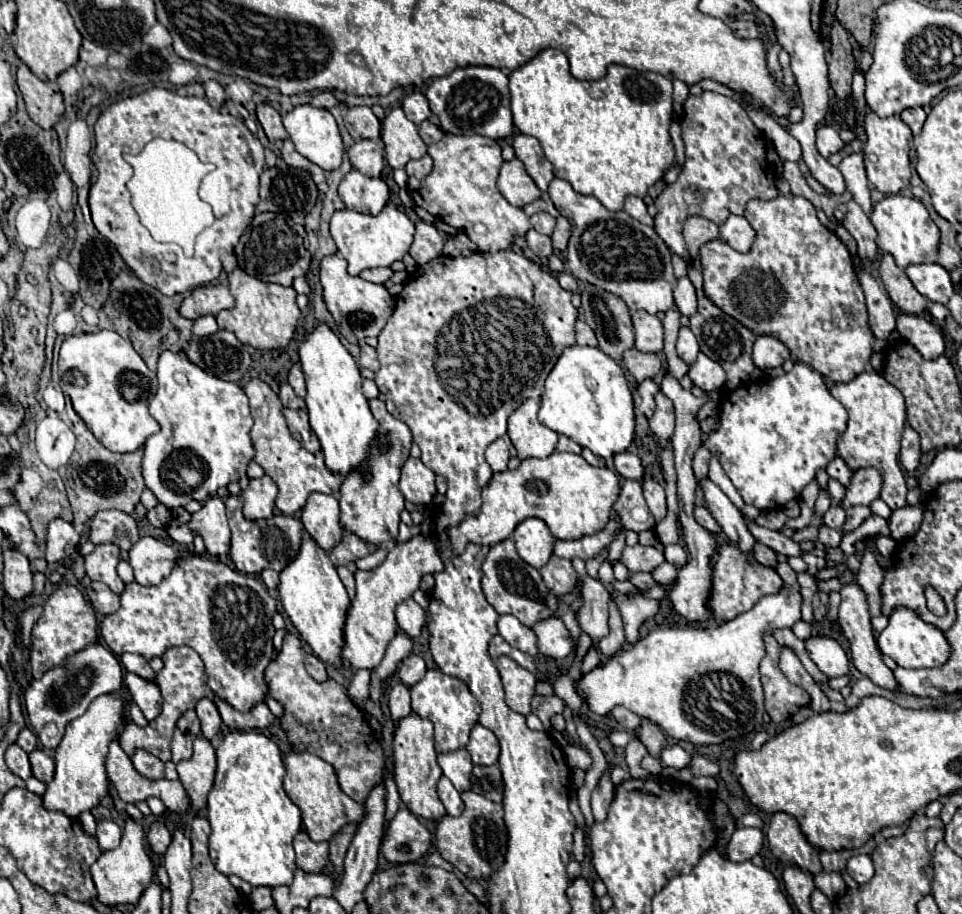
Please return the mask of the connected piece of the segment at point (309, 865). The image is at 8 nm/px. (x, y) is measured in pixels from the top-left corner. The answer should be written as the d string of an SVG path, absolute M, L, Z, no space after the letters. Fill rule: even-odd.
M299 832L293 840L293 848L297 852L297 868L319 874L327 866L329 844L327 842L313 842L307 832Z

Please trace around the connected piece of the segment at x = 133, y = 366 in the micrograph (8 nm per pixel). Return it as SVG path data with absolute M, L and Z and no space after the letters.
M99 330L65 338L59 352L59 372L61 388L65 394L69 394L75 412L83 418L89 430L93 430L95 438L103 446L109 446L109 450L117 450L121 454L133 452L141 448L145 440L159 430L155 418L147 410L149 402L153 400L153 394L157 392L157 374L147 368L143 358L135 352L133 344L127 338L121 338L115 330Z

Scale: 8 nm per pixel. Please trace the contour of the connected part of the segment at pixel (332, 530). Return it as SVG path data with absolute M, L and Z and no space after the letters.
M313 492L301 512L301 522L325 552L331 552L345 532L339 524L339 502L329 494Z

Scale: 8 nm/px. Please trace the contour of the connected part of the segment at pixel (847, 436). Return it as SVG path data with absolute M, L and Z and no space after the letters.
M875 370L861 372L851 382L845 384L833 384L831 394L845 406L849 414L845 434L841 434L841 438L837 440L837 456L845 458L849 470L861 468L881 470L883 484L879 497L891 510L903 508L907 505L906 497L909 491L897 460L899 440L907 422L907 406L903 394Z

